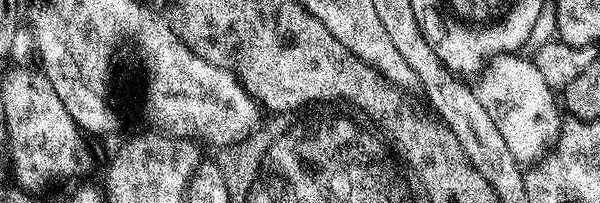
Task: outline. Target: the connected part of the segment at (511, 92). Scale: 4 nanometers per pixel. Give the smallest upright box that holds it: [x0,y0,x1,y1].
[474,53,562,163]

